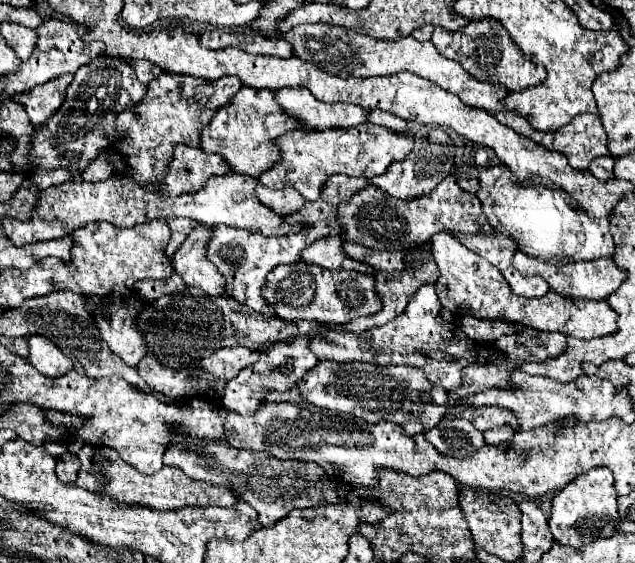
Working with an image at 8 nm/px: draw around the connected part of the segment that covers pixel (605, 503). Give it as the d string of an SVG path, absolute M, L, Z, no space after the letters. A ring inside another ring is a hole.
M592 468L586 474L572 480L564 490L560 490L552 500L552 514L548 520L550 532L556 542L568 546L582 546L594 538L612 536L618 524L614 478L608 468Z

